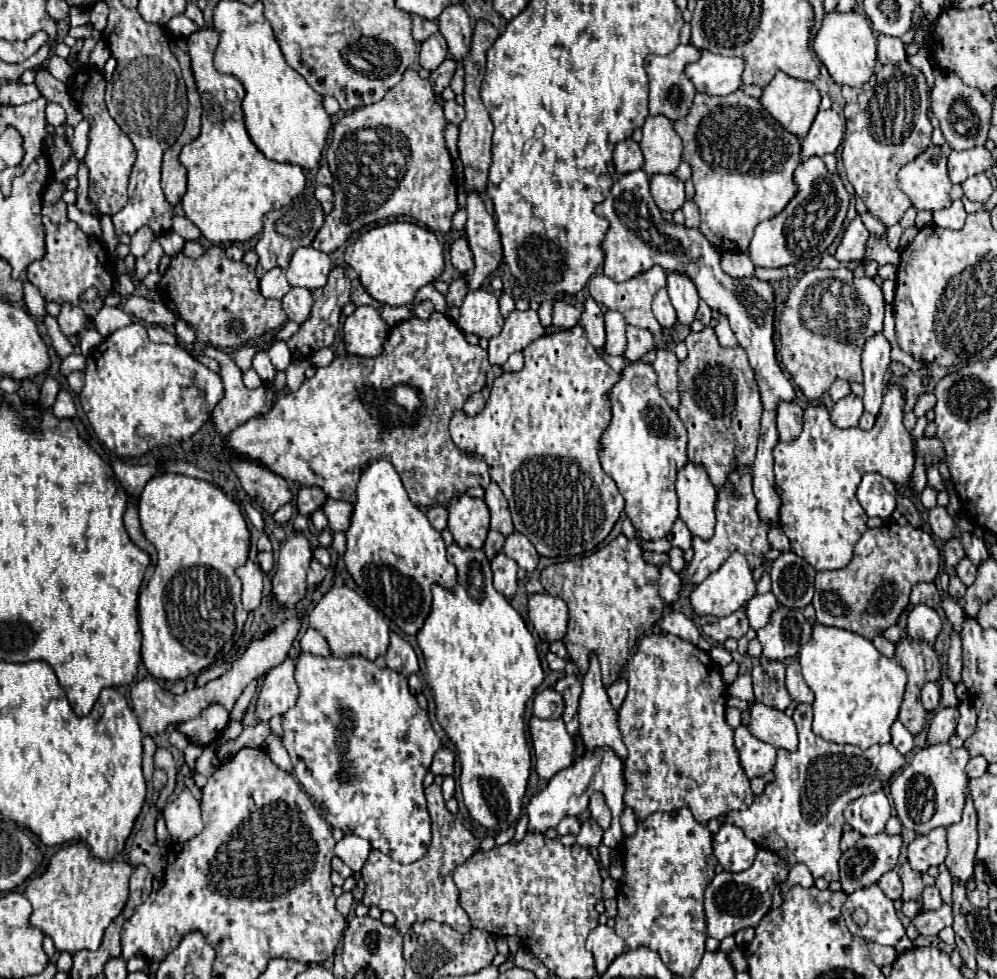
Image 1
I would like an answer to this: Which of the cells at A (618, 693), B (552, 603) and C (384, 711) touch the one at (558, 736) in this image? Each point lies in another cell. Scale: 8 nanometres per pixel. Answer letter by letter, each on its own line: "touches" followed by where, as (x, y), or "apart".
A: apart
B: apart
C: apart

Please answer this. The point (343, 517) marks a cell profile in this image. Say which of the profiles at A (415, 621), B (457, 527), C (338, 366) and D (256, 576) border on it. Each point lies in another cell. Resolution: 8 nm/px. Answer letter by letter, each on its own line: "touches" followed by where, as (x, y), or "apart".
A: touches (350, 518)
B: apart
C: touches (340, 500)
D: apart

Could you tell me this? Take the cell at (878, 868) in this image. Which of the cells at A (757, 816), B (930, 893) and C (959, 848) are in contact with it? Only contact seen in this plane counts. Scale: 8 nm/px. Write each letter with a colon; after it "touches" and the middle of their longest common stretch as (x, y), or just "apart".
A: touches (838, 866)
B: apart
C: apart

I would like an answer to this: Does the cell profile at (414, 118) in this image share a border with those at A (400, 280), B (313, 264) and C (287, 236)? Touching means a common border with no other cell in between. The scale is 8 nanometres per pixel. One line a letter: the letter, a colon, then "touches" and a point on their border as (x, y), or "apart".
A: touches (426, 228)
B: touches (319, 250)
C: touches (319, 228)

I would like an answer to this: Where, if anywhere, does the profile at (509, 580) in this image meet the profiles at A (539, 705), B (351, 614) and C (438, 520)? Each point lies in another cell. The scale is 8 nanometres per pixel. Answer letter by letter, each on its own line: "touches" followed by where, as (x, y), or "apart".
A: apart
B: apart
C: apart

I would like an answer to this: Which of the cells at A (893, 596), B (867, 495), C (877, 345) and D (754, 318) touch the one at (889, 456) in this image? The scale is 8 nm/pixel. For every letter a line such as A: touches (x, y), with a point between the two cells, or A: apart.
A: touches (850, 559)
B: touches (860, 481)
C: touches (882, 399)
D: touches (775, 482)

